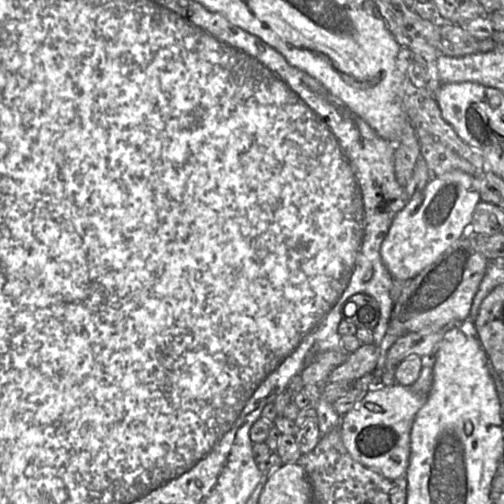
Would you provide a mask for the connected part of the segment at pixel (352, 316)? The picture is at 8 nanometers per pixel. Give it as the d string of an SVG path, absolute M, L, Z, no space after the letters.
M365 293L352 295L343 305L342 314L357 328L374 329L380 318L377 301Z

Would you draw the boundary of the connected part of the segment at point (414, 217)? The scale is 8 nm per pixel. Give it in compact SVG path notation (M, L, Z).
M461 170L432 176L425 187L408 200L390 225L380 254L394 280L408 280L434 262L455 241L466 235L472 215L480 202L471 176Z

